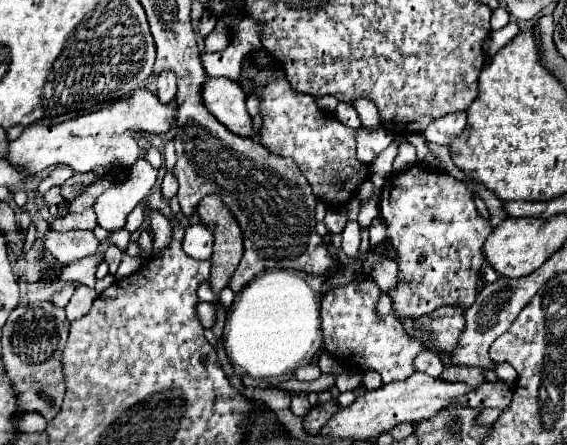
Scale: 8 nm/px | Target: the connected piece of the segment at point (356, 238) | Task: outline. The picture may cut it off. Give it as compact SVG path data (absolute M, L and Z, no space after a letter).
M348 220L342 231L341 249L348 257L355 258L357 256L357 250L361 243L360 231L360 225L353 220Z

